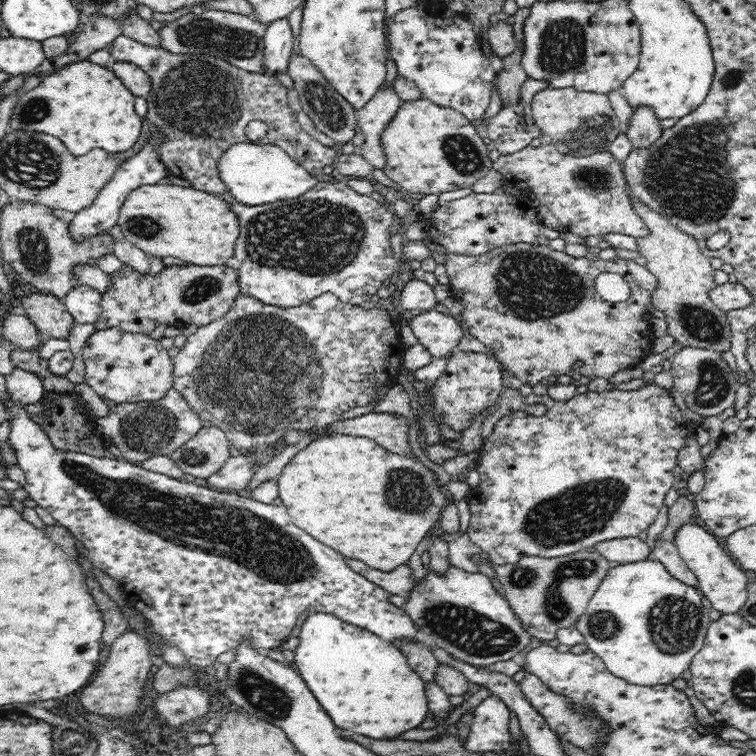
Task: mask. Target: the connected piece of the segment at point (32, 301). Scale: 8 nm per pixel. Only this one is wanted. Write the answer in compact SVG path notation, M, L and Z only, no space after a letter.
M33 293L22 297L19 306L45 339L66 339L68 330L75 324L64 302L46 293Z

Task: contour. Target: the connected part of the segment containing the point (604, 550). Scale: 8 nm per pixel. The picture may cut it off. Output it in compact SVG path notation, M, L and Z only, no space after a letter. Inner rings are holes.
M639 536L605 540L596 543L591 550L596 551L606 560L617 562L619 565L640 562L649 556L648 545Z

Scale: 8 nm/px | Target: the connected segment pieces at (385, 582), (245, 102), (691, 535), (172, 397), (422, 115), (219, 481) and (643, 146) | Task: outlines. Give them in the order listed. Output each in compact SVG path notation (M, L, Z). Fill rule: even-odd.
M346 560L346 563L354 569L354 572L365 576L370 582L378 584L391 595L398 594L398 596L402 596L402 594L410 594L417 584L414 579L414 570L409 564L398 566L392 572L380 572L366 566L363 562L356 562L356 560Z
M121 35L114 40L110 53L112 60L130 62L147 74L150 92L144 95L145 118L150 133L145 142L156 132L166 138L155 148L158 160L169 175L190 183L191 188L212 194L227 191L218 172L218 160L232 144L252 142L246 136L246 125L251 120L262 120L269 126L262 144L269 142L282 148L316 178L323 178L322 168L332 165L341 153L304 132L286 100L288 88L274 74L248 72L212 54L174 54Z
M693 520L682 526L674 540L687 567L696 575L704 601L720 614L739 614L740 608L748 600L749 585L745 570L722 549L714 535L694 524Z
M172 388L163 400L154 403L124 403L111 407L107 418L91 417L96 430L102 436L108 436L122 452L122 459L140 463L154 456L169 456L193 436L196 436L205 423L189 406L182 394Z
M422 97L416 100L402 101L394 116L380 133L380 146L385 154L384 172L398 183L402 189L418 194L437 194L450 190L471 189L474 182L487 176L493 168L488 157L488 147L476 133L472 121L452 107L443 107Z
M252 455L229 458L218 472L204 479L204 488L226 492L242 490L253 478L256 468Z
M644 105L632 108L624 133L633 150L648 150L658 142L663 130L656 111Z

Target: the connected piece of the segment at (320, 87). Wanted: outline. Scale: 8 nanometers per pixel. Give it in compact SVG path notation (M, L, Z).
M293 54L288 61L287 73L293 80L293 88L299 94L303 111L310 116L316 128L334 141L347 143L353 137L357 124L357 111L342 98L339 92L325 79L325 76L314 66L312 60L300 54Z

